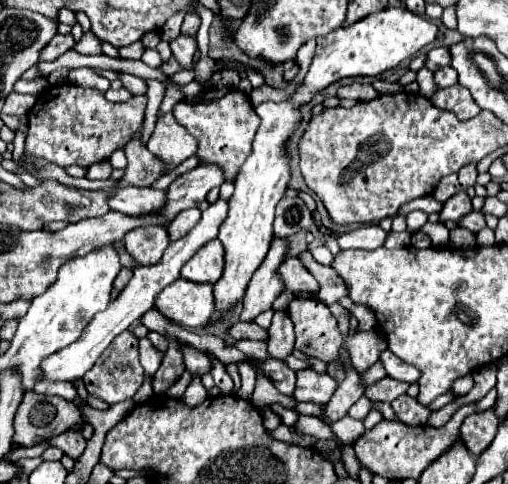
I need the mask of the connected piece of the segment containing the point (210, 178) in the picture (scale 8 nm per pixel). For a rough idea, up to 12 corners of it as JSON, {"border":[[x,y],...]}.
{"border":[[200,164],[178,176],[168,194],[170,222],[224,182],[218,164]]}

